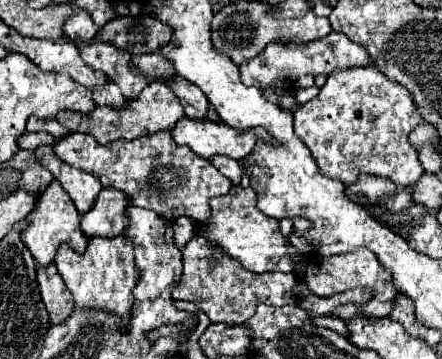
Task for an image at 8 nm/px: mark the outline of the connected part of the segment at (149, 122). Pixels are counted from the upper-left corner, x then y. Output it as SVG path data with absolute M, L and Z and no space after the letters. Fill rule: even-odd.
M153 81L151 85L147 85L139 99L135 101L127 101L127 105L119 111L119 109L111 109L111 107L97 107L91 113L67 113L67 111L59 111L55 115L55 119L65 125L69 131L79 131L79 133L91 133L97 143L105 145L117 139L125 139L125 141L133 141L137 137L145 137L145 135L153 135L157 131L169 131L173 129L173 125L183 117L183 107L179 105L179 99L175 97L175 93L163 85L163 81Z

